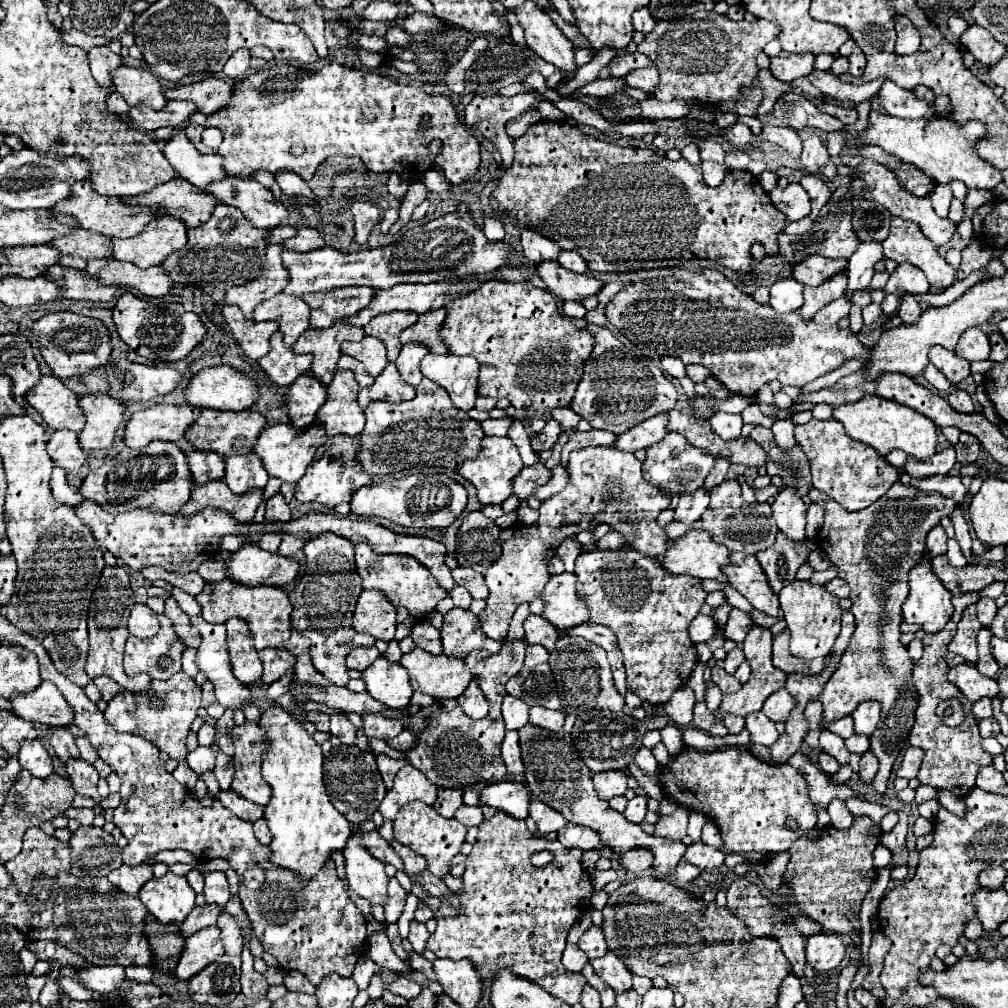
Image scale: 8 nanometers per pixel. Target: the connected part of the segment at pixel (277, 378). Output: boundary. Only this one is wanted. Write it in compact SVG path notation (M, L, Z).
M275 331L271 337L271 351L257 363L267 373L271 383L289 387L299 375L311 369L311 361L311 355L297 355L291 349L283 347L283 337L279 337L279 333Z

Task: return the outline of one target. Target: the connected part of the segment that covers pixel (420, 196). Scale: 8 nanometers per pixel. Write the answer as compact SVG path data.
M419 179L419 181L411 181L411 183L409 183L409 191L407 191L403 203L401 203L399 219L397 219L395 225L389 229L389 235L395 235L401 227L405 227L405 225L411 221L413 209L415 209L421 201L425 201L425 197L427 197L427 187L423 185L423 181L421 181L421 179Z

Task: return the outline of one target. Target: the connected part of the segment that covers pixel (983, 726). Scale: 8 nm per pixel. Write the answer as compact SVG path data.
M991 717L991 719L979 721L979 731L981 731L981 737L995 737L1001 733L1001 727L999 727L997 719Z

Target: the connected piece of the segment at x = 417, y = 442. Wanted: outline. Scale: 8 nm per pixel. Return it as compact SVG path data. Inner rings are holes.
M423 379L417 387L417 395L411 401L399 403L399 405L391 405L387 401L373 401L371 405L365 407L365 429L359 435L359 451L355 455L355 461L359 461L365 471L369 475L377 475L377 473L397 473L401 469L415 467L415 465L425 465L425 467L445 467L445 469L457 469L459 465L463 465L463 461L467 457L475 457L475 453L479 453L479 441L485 437L481 425L473 419L455 419L459 411L447 413L441 405L445 405L449 401L447 391L441 389L439 385L435 385L435 381L427 381Z

